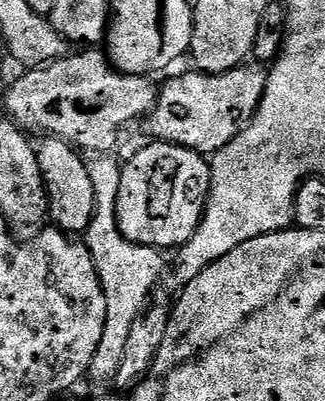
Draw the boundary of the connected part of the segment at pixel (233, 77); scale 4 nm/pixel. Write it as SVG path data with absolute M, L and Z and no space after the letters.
M243 65L226 74L178 74L161 83L154 109L145 119L150 138L213 156L250 125L266 94L267 67Z

